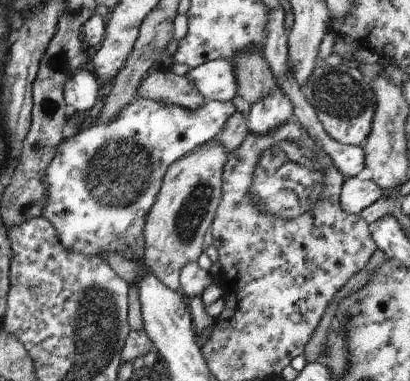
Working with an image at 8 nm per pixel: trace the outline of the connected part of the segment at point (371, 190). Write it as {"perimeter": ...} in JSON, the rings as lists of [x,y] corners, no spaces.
{"perimeter":[[[352,176],[344,180],[339,202],[341,208],[349,214],[359,214],[384,195],[385,191],[371,179],[362,180],[357,176]]]}

